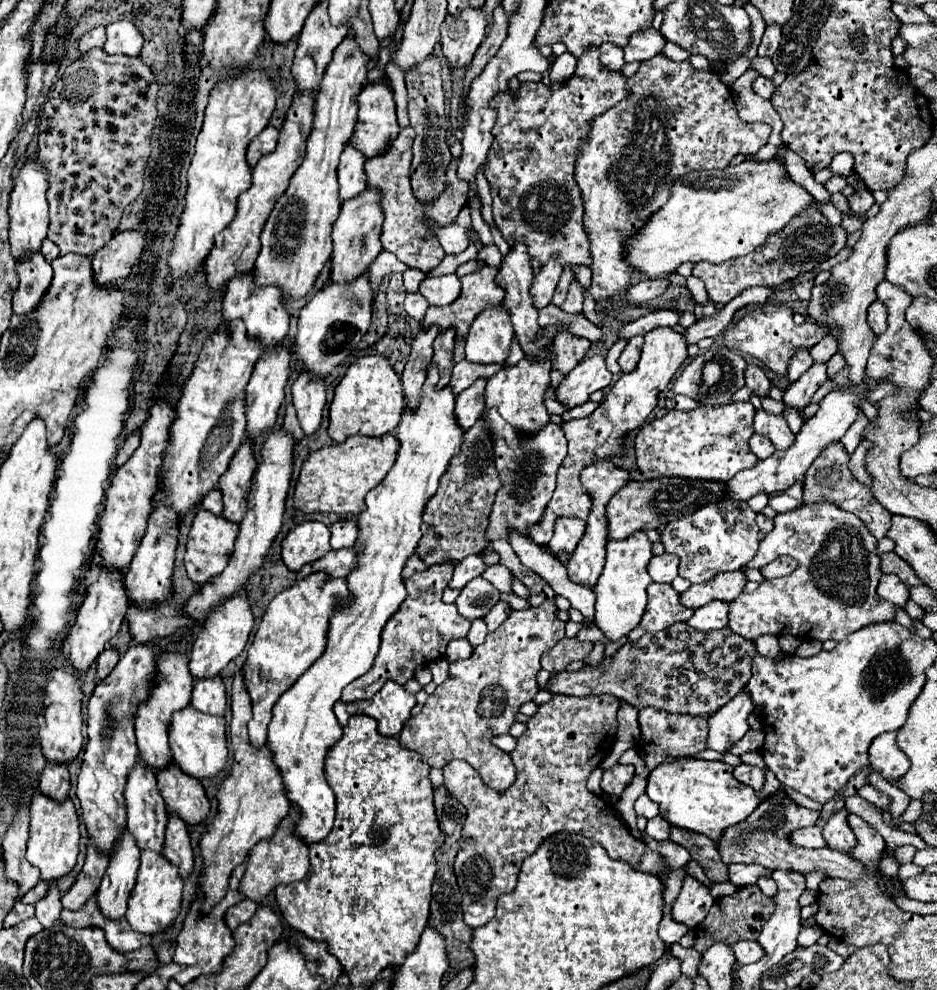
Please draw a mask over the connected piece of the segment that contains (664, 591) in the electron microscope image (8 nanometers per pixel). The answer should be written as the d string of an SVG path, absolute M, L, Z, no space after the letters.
M650 584L650 602L640 624L630 632L630 640L638 640L646 632L664 630L676 622L686 622L694 612L680 604L680 594L672 584Z

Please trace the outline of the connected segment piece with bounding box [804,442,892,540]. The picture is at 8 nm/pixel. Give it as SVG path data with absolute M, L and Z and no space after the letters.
M840 442L828 446L820 458L814 460L814 464L808 468L806 476L804 476L804 500L806 502L818 502L822 498L830 498L834 500L840 508L854 512L856 516L860 516L864 520L864 524L868 526L868 530L880 540L886 536L888 528L890 528L890 520L892 514L874 498L872 492L868 492L868 488L864 488L860 482L854 480L854 476L848 470L848 452L842 448Z

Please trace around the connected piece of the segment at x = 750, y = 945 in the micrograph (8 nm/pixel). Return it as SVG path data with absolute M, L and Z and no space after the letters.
M744 940L744 942L736 942L732 946L734 954L736 954L736 960L738 964L752 964L752 962L758 962L762 956L764 956L764 950L760 948L758 942L754 940Z

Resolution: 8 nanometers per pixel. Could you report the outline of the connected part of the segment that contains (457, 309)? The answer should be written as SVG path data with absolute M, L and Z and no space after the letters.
M482 266L466 276L460 276L460 282L462 282L462 294L458 296L458 300L454 300L450 306L444 306L444 308L436 308L436 306L430 306L426 316L424 316L424 326L432 326L432 324L440 324L442 330L446 328L456 328L456 338L458 340L464 340L464 336L468 334L468 328L472 324L472 320L478 316L478 312L482 312L486 306L490 304L498 304L500 300L504 300L504 288L500 288L496 284L496 268L494 266Z

